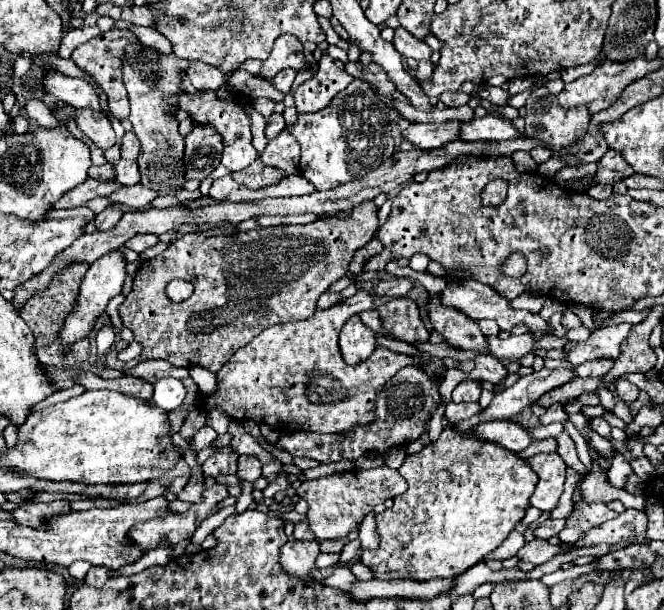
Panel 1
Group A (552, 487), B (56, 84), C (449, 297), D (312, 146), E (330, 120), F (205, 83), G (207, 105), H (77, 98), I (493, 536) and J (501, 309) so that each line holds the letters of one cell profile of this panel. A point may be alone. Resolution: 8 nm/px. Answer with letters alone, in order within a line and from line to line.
A
B H
C J
D E
F
G
I

